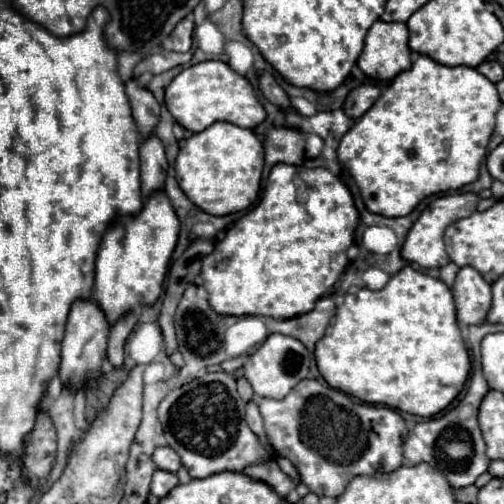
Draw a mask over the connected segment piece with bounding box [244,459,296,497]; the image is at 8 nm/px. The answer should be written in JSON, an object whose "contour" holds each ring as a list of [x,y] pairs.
{"contour":[[[274,459],[264,461],[264,463],[258,463],[258,465],[250,465],[250,469],[244,469],[244,473],[248,477],[258,479],[258,481],[264,481],[272,489],[276,489],[276,493],[280,497],[286,497],[296,487],[296,483],[278,467],[278,463]]]}

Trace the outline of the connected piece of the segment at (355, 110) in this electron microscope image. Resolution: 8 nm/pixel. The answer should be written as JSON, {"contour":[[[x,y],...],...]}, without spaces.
{"contour":[[[360,85],[356,87],[354,91],[350,91],[350,95],[346,97],[346,103],[344,103],[344,109],[346,109],[346,115],[352,117],[352,119],[358,119],[362,117],[372,105],[374,101],[380,97],[380,87],[376,85]]]}

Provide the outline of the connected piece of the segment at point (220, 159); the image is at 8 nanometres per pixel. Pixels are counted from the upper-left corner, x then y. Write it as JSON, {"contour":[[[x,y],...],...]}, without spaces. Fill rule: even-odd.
{"contour":[[[224,121],[194,133],[176,157],[176,177],[182,191],[210,215],[230,215],[248,209],[258,199],[262,167],[262,141],[254,131]]]}

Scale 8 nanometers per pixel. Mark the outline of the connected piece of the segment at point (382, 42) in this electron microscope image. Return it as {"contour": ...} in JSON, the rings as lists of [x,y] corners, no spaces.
{"contour":[[[378,19],[368,29],[358,67],[374,81],[392,81],[398,73],[410,69],[410,65],[412,53],[406,23],[386,23]]]}

